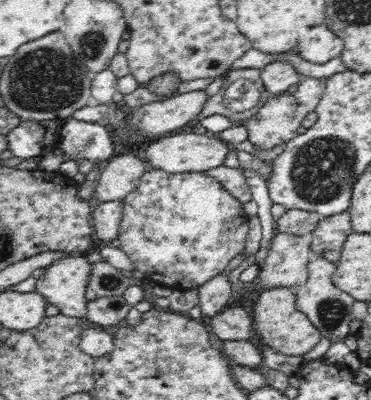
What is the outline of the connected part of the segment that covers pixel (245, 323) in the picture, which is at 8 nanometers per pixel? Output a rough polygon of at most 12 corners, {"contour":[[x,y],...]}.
{"contour":[[245,304],[224,308],[209,329],[223,342],[256,342]]}

